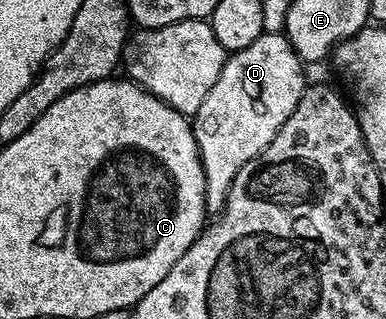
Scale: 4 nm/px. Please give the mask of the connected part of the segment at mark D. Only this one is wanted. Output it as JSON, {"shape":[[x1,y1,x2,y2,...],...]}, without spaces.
{"shape":[[272,30,262,32,259,38,255,38,255,42,251,42,251,46,232,53,226,59,215,86,207,90,207,98,203,98,203,106,199,106,199,110,191,118,195,142,199,146,203,166,206,213,217,214,224,209,225,200,231,190,231,182,235,182,235,174,239,174,239,170,247,166,251,158,267,150,267,146,273,141,283,122,291,118,299,98,307,87,305,72,301,68,304,68,303,61,297,57,297,52,288,38,280,31,272,32]]}

